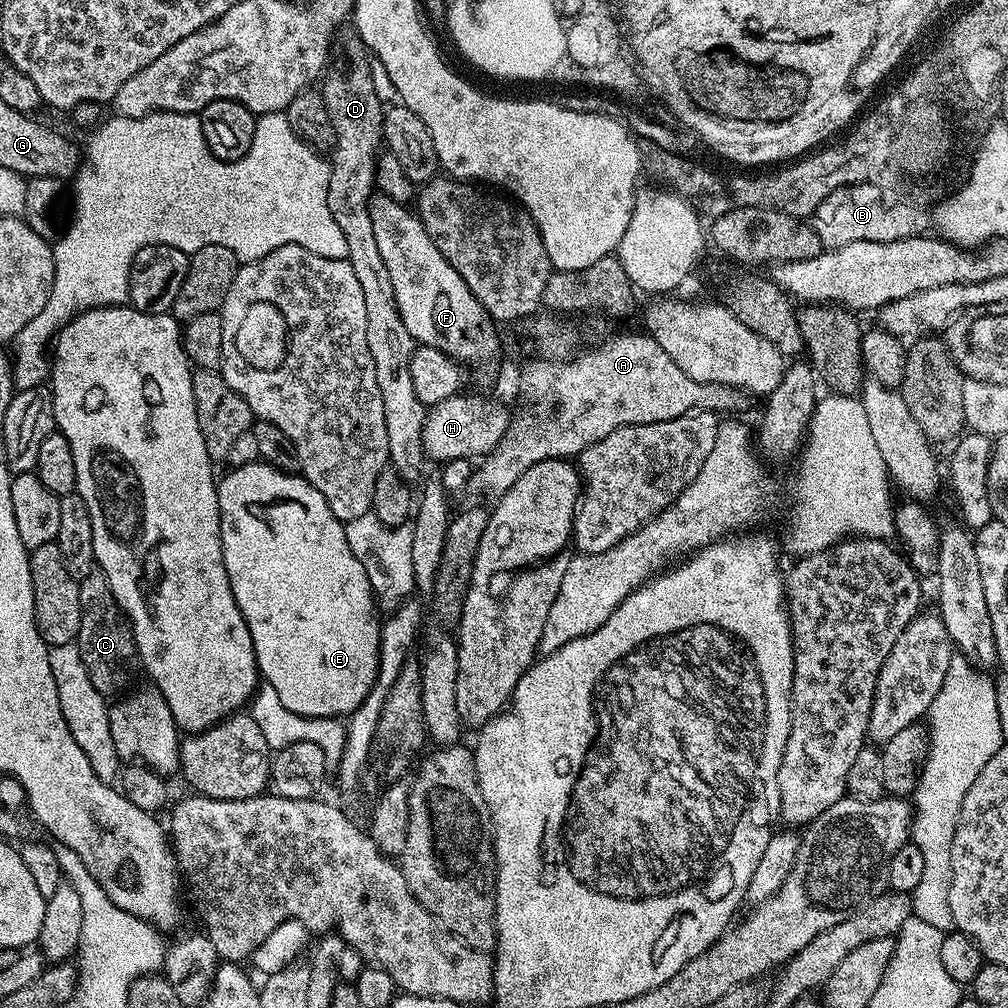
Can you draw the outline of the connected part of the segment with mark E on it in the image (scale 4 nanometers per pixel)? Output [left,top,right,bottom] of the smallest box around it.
[216,462,382,717]

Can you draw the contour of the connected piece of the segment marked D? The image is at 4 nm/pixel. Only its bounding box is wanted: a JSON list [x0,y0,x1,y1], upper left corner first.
[322,60,426,482]

